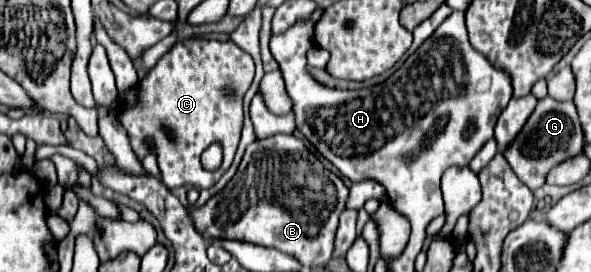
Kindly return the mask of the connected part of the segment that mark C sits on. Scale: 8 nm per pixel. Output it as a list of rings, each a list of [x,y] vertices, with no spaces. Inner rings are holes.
[[[185,39],[177,41],[157,63],[147,71],[143,79],[137,83],[137,101],[131,107],[117,111],[117,121],[127,129],[131,147],[141,161],[147,155],[147,147],[143,145],[145,137],[153,137],[159,169],[167,189],[175,189],[181,185],[193,185],[197,189],[211,187],[231,165],[233,155],[239,145],[239,133],[243,127],[243,95],[249,89],[255,75],[253,59],[243,50],[239,49],[233,41],[209,41],[209,39]],[[231,89],[233,95],[225,91]],[[215,141],[225,143],[225,157],[221,167],[215,173],[209,173],[201,167],[201,153]]]

